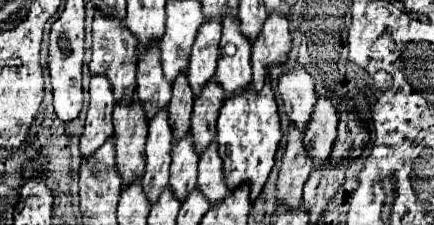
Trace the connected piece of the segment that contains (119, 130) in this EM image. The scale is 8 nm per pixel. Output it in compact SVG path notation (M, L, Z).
M136 102L114 108L114 148L116 170L122 176L122 190L144 174L144 144L148 122L142 118L142 106Z

